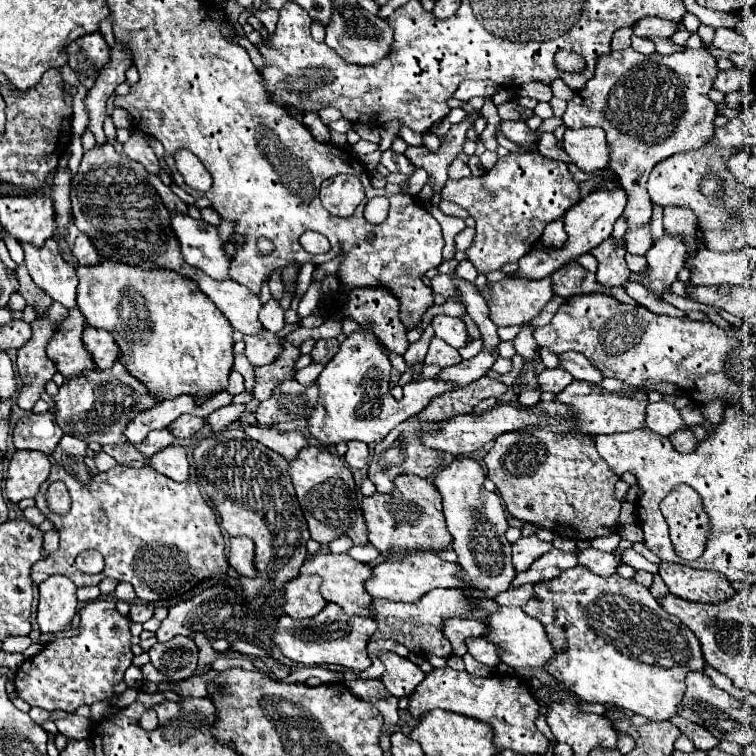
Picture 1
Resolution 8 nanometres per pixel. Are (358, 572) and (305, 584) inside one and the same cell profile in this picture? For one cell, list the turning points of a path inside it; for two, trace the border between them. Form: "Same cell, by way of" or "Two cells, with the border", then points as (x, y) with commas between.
Two cells, with the border (300, 574), (319, 576), (322, 579), (319, 591), (321, 592), (323, 599), (325, 599), (325, 601), (328, 602)

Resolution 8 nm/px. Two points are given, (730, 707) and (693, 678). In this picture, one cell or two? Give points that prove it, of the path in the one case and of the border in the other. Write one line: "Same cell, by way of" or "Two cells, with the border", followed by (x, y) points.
Same cell, by way of (709, 695)

